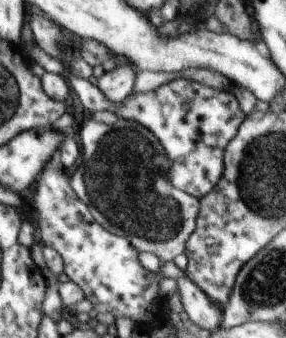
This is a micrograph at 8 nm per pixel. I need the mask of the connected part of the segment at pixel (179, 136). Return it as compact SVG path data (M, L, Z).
M22 40L19 46L45 72L67 78L82 106L91 113L112 111L129 121L142 123L148 130L153 131L168 157L169 172L165 176L174 188L199 199L217 186L224 174L226 146L236 136L246 116L231 92L207 87L189 79L174 78L153 91L130 95L124 102L115 103L101 91L98 84L94 85L65 70L60 60L47 54L38 44L26 44Z

